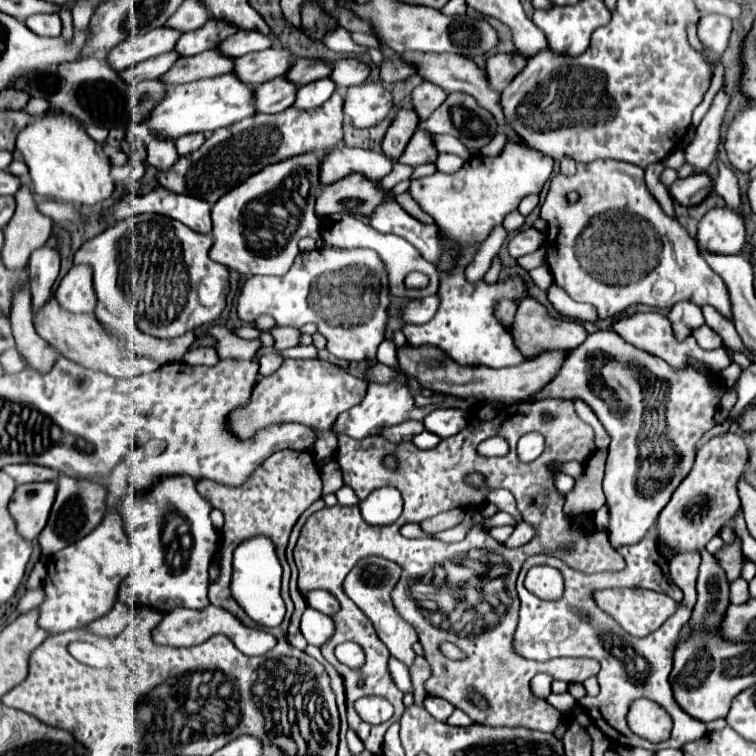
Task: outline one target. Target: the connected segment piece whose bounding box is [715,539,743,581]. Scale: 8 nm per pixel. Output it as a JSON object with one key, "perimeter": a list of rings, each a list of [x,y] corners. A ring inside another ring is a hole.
{"perimeter":[[[737,539],[733,545],[725,545],[723,549],[719,549],[719,551],[715,553],[715,557],[717,557],[717,561],[721,563],[721,567],[725,569],[725,573],[727,573],[727,579],[729,579],[729,581],[739,579],[739,571],[741,571],[741,557],[743,557],[739,539]]]}

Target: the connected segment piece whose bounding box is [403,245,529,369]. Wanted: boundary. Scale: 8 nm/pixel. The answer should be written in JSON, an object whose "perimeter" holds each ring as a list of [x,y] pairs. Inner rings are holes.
{"perimeter":[[[473,245],[473,249],[457,249],[457,265],[449,269],[449,273],[439,271],[439,291],[437,297],[441,301],[435,317],[425,325],[405,325],[403,333],[407,337],[409,347],[421,347],[421,345],[433,345],[441,351],[445,351],[447,357],[457,361],[459,365],[485,365],[491,369],[501,367],[513,367],[523,361],[521,351],[517,349],[513,341],[513,333],[509,327],[505,327],[497,317],[495,309],[497,303],[507,299],[513,303],[521,303],[521,299],[527,297],[527,283],[521,275],[509,275],[503,281],[497,283],[485,283],[481,281],[467,281],[465,267],[473,261],[477,255],[479,245]]]}

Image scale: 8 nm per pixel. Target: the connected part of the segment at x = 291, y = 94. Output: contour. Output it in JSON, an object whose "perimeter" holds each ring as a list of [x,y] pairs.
{"perimeter":[[[285,77],[267,81],[255,89],[255,107],[259,113],[279,113],[293,105],[297,89],[299,87],[293,85],[293,81],[285,81]]]}

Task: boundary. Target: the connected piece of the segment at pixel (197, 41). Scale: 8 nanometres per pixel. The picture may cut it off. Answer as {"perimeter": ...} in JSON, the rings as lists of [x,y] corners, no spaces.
{"perimeter":[[[209,19],[203,27],[183,33],[175,45],[175,51],[183,57],[197,55],[207,49],[215,49],[221,41],[225,41],[225,37],[231,37],[233,33],[237,33],[237,27],[233,23],[225,23],[221,19]]]}

